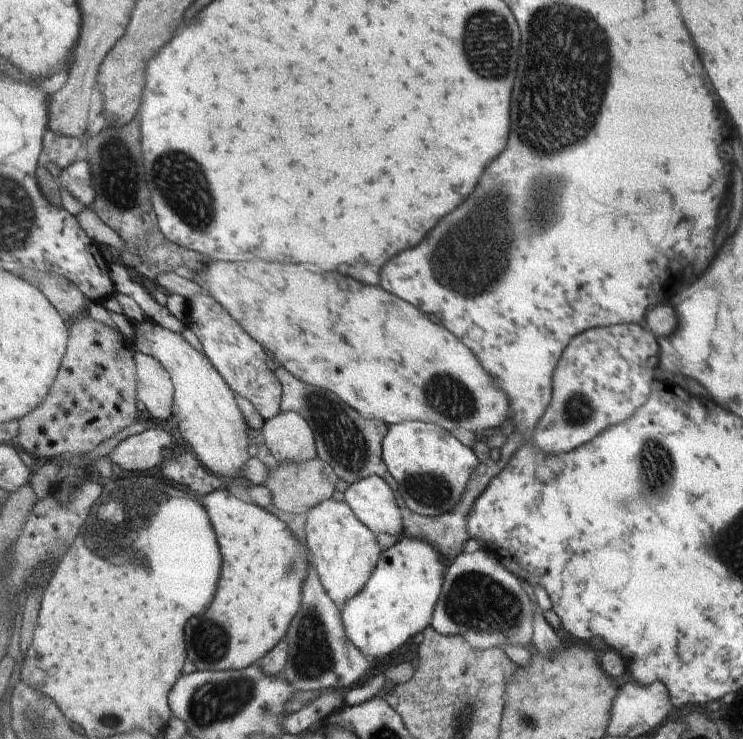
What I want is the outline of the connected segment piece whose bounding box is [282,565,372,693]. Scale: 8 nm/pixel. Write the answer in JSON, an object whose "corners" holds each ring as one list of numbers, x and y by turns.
{"corners":[[309,567,309,574,303,586,303,606,293,620,284,641,289,646,284,673,287,682,296,693,317,692,329,688,349,688,359,684,371,670,372,659,349,642,343,628,340,609,325,590,317,568]]}

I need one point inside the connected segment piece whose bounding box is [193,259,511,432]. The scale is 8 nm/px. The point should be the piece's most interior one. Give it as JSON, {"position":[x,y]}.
{"position":[376,351]}

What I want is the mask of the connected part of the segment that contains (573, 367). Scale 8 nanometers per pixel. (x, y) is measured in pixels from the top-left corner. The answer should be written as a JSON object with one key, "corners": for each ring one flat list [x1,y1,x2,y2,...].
{"corners":[[621,323,609,327,595,327,580,332,567,342,552,374,551,404,532,433,534,445,545,454,567,452,595,438,611,425,629,418,646,400,653,381,653,369,658,366,659,346,654,335,644,326]]}

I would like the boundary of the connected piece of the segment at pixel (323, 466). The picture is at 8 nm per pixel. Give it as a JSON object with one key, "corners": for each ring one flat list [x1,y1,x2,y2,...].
{"corners":[[315,456,313,460,285,460,278,462,277,466,269,468,269,478,263,484,271,492,272,504,275,508,293,514,308,514,313,506,317,506,325,500,332,498,337,490,336,471,333,466,320,457]]}

